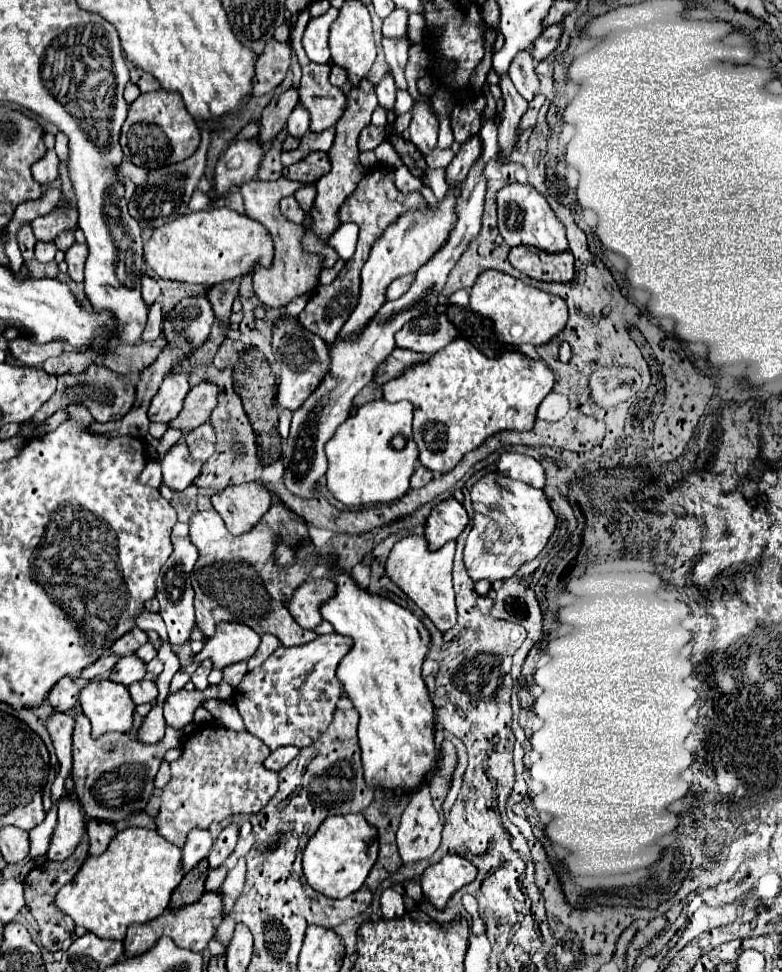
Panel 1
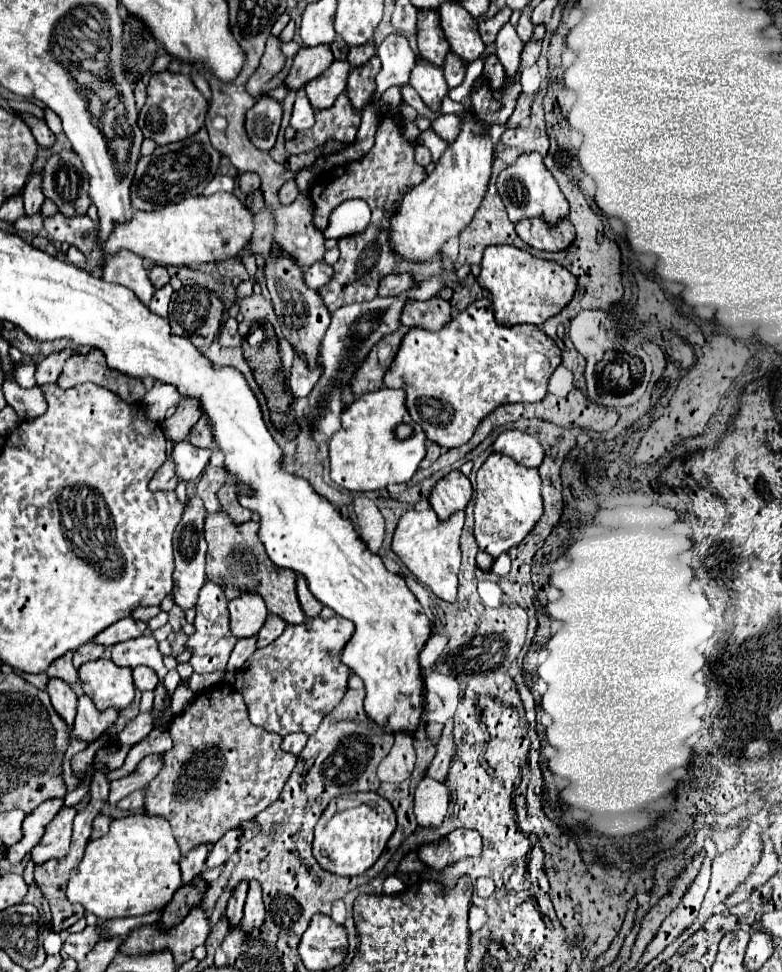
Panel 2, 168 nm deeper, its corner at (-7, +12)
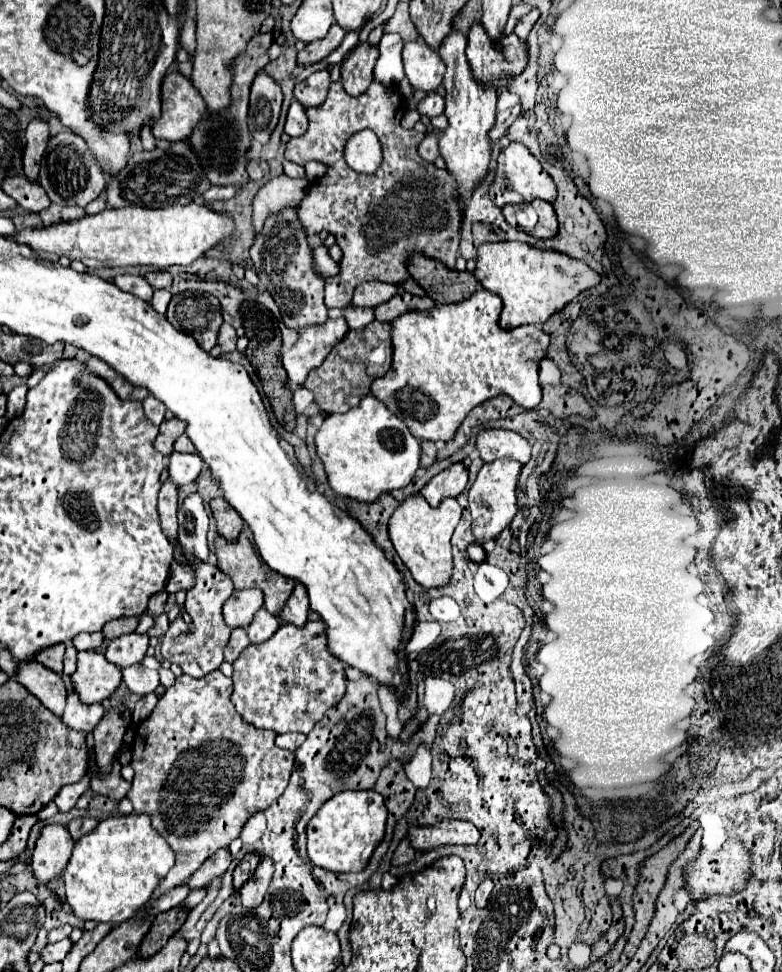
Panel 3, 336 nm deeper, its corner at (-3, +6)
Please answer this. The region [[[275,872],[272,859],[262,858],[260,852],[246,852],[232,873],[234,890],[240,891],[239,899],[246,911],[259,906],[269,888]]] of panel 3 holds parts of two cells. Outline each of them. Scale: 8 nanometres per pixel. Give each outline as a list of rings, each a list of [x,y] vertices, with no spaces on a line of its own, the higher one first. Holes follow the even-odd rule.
[[[246,852],[243,859],[239,860],[239,863],[237,863],[232,873],[234,890],[240,890],[242,884],[245,884],[250,875],[253,875],[258,863],[261,862],[261,858],[260,852]]]
[[[269,856],[261,858],[253,875],[250,875],[239,890],[239,899],[246,911],[255,909],[263,902],[274,872],[275,867],[272,859]]]

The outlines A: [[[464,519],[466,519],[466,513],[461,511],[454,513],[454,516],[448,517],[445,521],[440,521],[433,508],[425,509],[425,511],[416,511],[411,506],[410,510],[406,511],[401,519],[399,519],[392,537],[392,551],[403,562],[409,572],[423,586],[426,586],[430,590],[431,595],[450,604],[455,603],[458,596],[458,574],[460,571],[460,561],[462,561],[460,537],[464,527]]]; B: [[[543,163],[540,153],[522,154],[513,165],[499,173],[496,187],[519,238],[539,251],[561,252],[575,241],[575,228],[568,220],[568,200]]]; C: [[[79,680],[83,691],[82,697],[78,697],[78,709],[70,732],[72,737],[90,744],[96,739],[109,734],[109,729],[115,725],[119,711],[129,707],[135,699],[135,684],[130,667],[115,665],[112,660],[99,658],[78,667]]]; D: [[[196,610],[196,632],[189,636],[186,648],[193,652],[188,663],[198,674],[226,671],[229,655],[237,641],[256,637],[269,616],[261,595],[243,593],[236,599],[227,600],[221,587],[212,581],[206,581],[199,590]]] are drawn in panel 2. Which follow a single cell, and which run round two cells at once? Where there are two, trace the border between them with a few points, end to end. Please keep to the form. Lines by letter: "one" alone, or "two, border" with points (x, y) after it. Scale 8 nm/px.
A: one
B: two, border (567, 218), (565, 217), (556, 225), (547, 225), (539, 217), (524, 218), (514, 224)
C: two, border (84, 695), (86, 694), (100, 711), (110, 707), (118, 711)
D: two, border (228, 600), (229, 629), (237, 640)

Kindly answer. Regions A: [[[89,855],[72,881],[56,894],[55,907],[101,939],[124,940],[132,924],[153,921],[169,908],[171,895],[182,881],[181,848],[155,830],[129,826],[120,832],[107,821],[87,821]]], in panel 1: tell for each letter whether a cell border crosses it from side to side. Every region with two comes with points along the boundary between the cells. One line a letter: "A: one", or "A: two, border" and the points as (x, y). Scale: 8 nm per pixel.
A: two, border (117, 832), (109, 840), (102, 852), (89, 855)

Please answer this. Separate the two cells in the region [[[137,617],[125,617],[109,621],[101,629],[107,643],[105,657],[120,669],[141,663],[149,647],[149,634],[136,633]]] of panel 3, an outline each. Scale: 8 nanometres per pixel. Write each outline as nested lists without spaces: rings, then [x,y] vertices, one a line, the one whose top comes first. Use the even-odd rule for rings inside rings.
[[[137,617],[115,619],[114,621],[106,623],[100,632],[102,634],[102,638],[104,638],[104,642],[107,643],[116,637],[121,637],[121,635],[135,632],[137,624]]]
[[[129,633],[107,642],[105,657],[120,669],[141,663],[149,647],[149,634]]]

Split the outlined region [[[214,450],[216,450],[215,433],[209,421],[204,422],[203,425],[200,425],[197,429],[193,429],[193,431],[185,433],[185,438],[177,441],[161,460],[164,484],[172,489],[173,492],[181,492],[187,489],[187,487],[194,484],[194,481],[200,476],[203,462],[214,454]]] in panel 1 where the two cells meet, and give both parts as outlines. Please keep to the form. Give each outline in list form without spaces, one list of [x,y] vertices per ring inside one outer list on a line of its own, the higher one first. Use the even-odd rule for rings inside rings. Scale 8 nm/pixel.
[[[209,421],[185,433],[184,440],[190,455],[197,461],[205,462],[216,450],[214,428]]]
[[[179,440],[161,460],[164,484],[173,492],[184,491],[200,476],[203,462],[194,460],[185,440]]]

